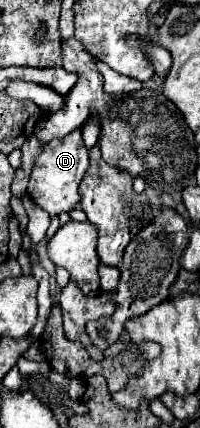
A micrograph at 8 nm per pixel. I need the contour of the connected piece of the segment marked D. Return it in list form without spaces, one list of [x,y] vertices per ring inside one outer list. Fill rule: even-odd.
[[[73,130],[69,136],[57,138],[43,148],[39,158],[35,160],[29,186],[27,186],[27,194],[33,198],[37,206],[47,210],[51,216],[57,216],[61,212],[71,212],[79,204],[77,188],[87,168],[89,168],[89,152],[83,144],[81,130]]]

